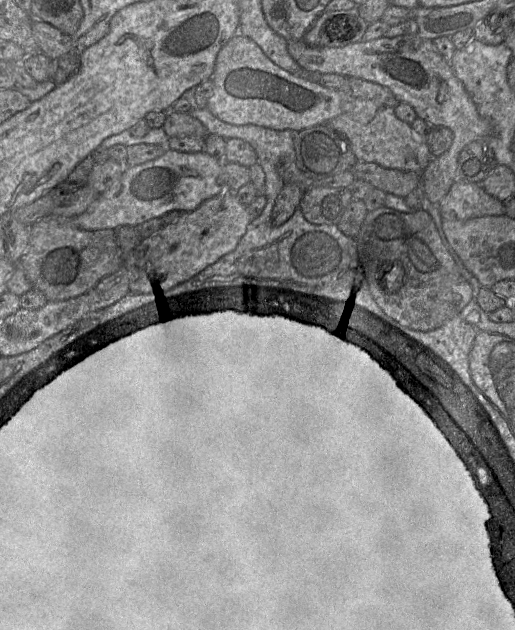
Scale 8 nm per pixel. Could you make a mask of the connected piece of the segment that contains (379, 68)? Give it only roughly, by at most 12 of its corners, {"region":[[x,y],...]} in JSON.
{"region":[[418,34],[312,47],[288,41],[304,70],[386,87],[417,118],[453,132],[421,172],[438,205],[461,150],[487,139],[450,62]]}

